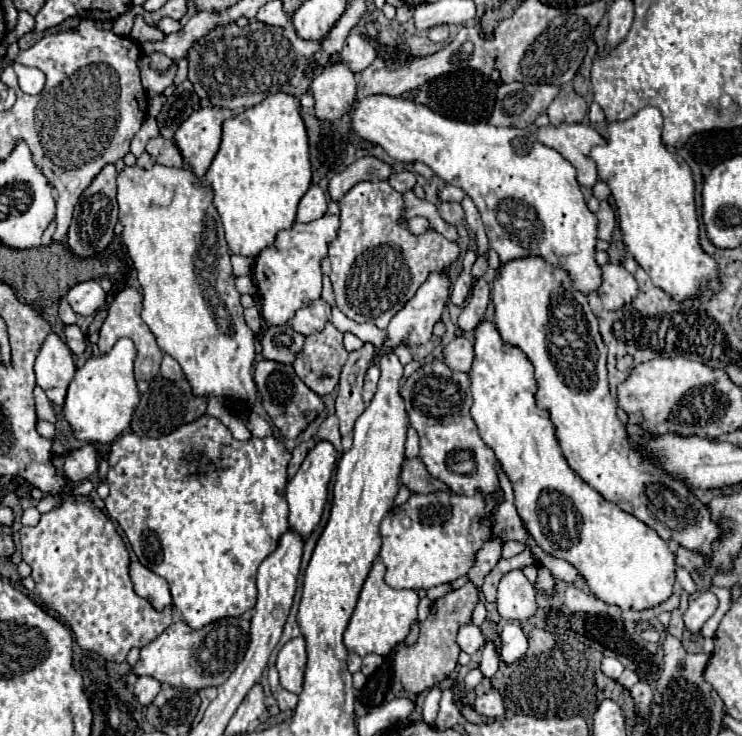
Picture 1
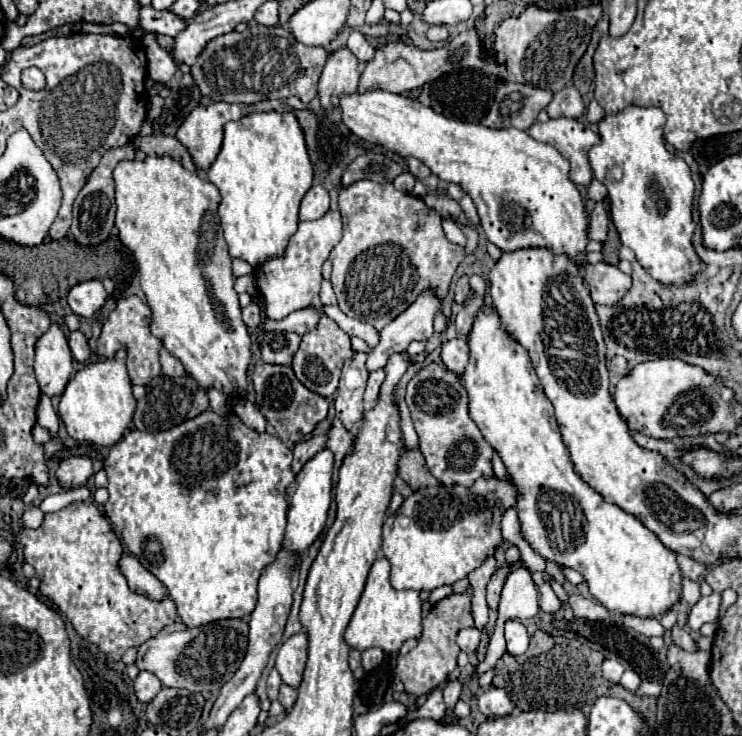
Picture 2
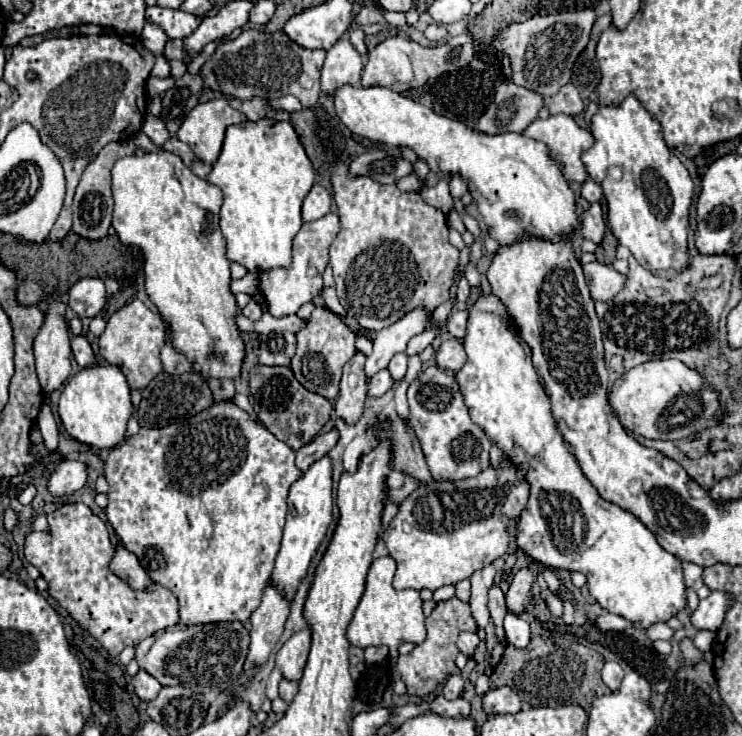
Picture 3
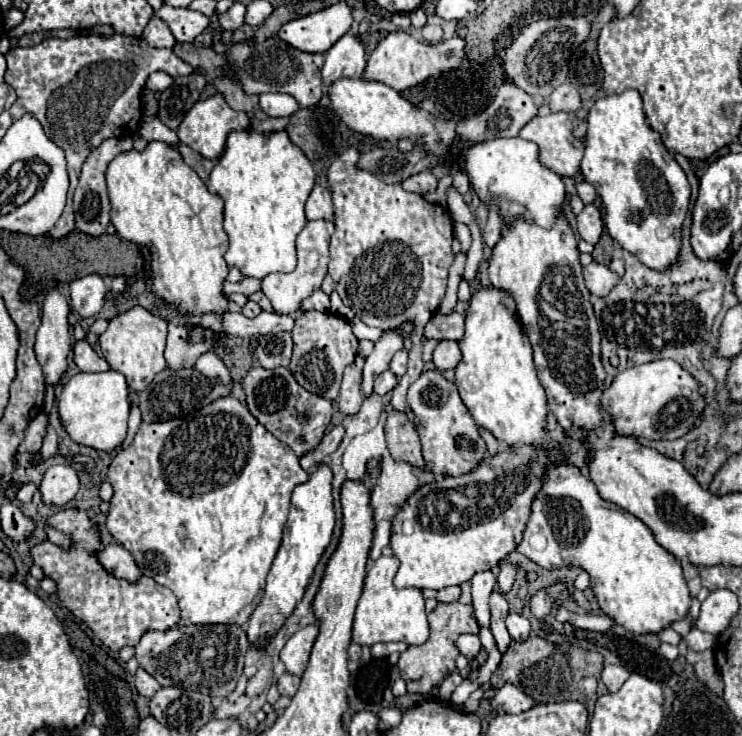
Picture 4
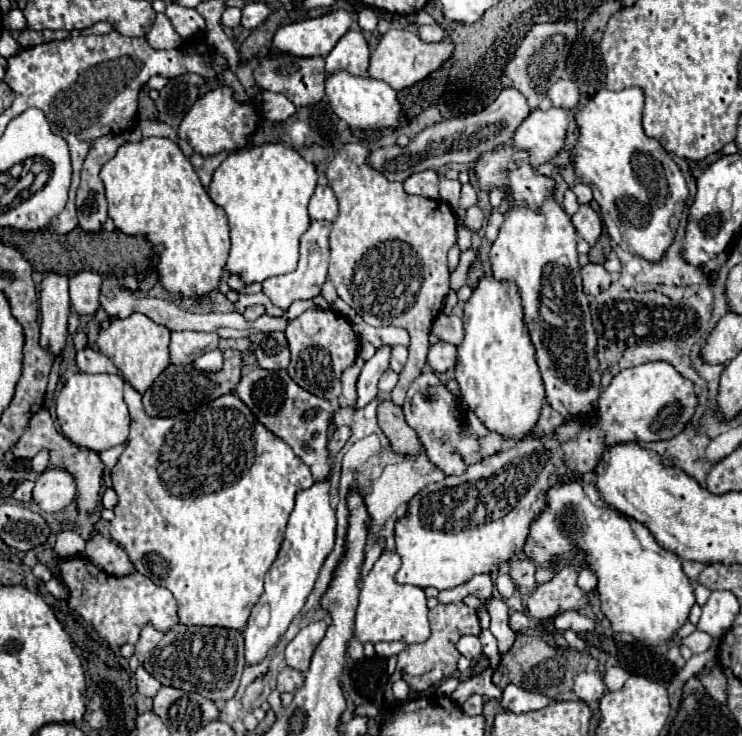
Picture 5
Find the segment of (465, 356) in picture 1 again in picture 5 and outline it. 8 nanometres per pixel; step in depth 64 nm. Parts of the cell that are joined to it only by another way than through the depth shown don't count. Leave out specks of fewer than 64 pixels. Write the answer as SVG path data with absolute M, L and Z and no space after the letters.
M438 342L434 346L430 346L428 352L428 364L432 366L434 372L446 372L450 368L456 366L456 358L458 358L458 350L454 344L448 342Z

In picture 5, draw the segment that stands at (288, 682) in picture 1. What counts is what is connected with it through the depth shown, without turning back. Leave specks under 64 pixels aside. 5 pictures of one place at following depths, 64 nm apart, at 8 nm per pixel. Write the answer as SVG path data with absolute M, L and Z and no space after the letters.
M318 620L312 622L308 626L304 626L292 642L288 642L286 650L284 650L284 660L290 668L298 670L298 672L306 672L310 666L310 658L314 654L314 648L318 646L318 642L322 640L322 634L326 634L326 622Z

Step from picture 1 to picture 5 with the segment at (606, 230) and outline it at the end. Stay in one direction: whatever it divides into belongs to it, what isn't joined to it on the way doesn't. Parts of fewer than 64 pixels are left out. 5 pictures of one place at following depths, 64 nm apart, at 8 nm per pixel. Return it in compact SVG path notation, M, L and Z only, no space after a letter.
M584 204L580 206L580 210L572 216L572 222L576 226L576 232L590 244L594 246L596 240L600 238L602 234L602 220L598 216L598 212L590 206L590 204Z

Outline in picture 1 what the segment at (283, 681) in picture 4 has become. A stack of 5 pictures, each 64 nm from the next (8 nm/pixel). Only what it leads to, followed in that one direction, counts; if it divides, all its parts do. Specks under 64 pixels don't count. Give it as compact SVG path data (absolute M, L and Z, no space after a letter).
M282 690L278 696L278 706L280 706L280 712L286 712L286 710L294 710L296 708L296 702L298 702L298 696L288 692L288 690Z

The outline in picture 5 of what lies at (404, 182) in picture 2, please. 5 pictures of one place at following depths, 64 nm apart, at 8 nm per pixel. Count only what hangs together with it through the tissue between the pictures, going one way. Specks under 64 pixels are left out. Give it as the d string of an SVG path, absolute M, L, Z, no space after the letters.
M426 172L426 174L412 174L404 182L404 190L408 194L418 194L424 198L438 198L438 174Z

